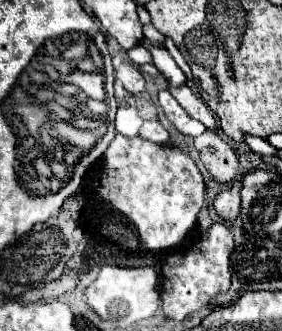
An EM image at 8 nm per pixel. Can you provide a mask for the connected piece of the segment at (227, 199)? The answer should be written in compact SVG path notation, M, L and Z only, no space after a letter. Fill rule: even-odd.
M224 190L214 198L214 210L224 220L234 220L240 214L240 196L232 190Z

